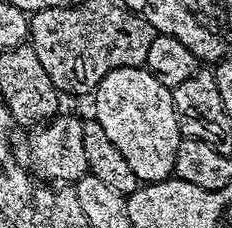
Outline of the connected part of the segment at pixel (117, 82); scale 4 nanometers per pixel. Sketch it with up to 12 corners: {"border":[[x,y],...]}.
{"border":[[141,68],[92,93],[93,119],[140,182],[169,180],[174,93]]}

